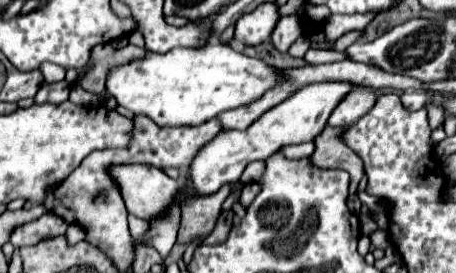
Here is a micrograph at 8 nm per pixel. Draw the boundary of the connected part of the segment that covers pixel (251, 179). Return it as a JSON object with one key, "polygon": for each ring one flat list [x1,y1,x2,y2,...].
{"polygon":[[252,161,252,163,244,169,244,173,242,173,242,177,240,177,240,183,244,183,244,185,256,183,256,181,262,177,262,173,264,173,264,161]]}

